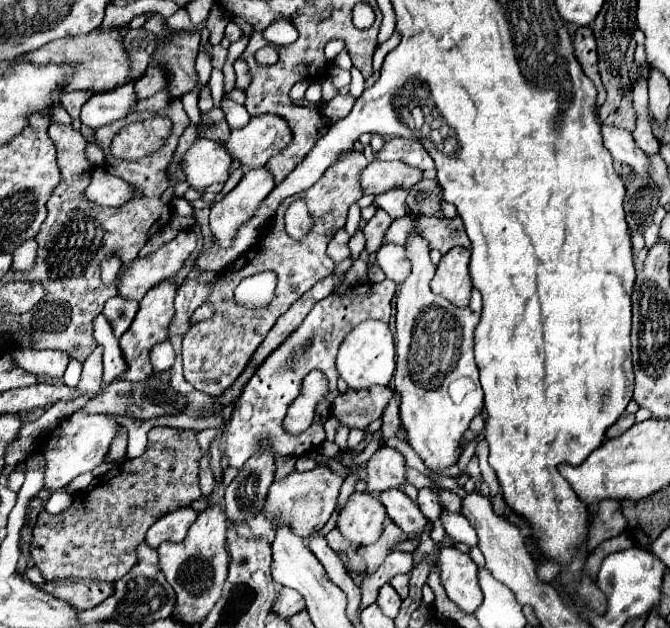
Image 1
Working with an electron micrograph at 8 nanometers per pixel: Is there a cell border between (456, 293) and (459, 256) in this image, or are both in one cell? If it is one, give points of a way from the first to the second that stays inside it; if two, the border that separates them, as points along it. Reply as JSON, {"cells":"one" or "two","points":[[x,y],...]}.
{"cells":"one","points":[[462,275]]}

